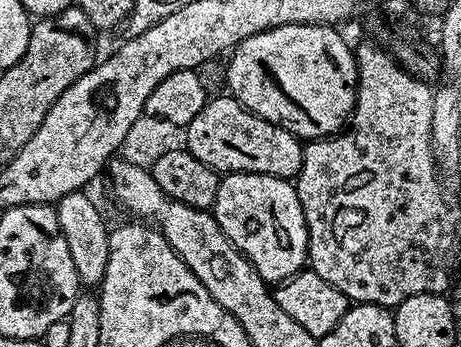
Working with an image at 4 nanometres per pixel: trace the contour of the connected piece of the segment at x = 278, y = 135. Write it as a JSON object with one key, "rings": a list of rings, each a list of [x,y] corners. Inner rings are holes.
{"rings":[[[228,94],[206,99],[203,110],[183,129],[184,147],[218,173],[254,172],[292,181],[303,166],[303,144],[287,130],[259,118]]]}

